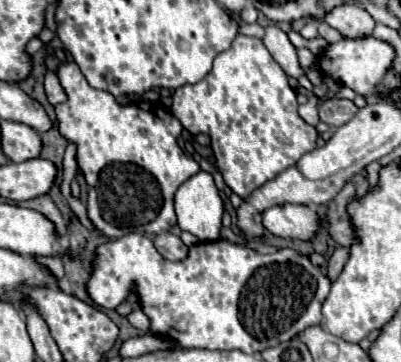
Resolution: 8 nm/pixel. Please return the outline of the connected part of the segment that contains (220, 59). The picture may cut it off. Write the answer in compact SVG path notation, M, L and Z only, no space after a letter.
M237 34L231 48L215 58L213 70L201 82L179 86L173 92L171 112L177 116L183 128L187 124L187 130L191 134L203 132L211 136L211 148L217 158L217 168L223 174L225 184L241 198L247 198L257 186L293 166L303 154L315 150L315 140L319 136L317 130L297 114L297 98L287 84L287 74L273 60L259 38L251 38L245 34Z

